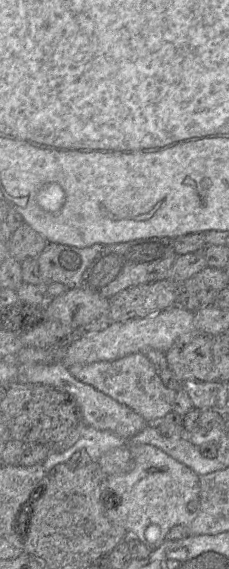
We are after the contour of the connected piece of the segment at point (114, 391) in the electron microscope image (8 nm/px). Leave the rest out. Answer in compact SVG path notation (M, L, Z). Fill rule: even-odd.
M132 353L112 361L98 361L88 364L74 364L68 367L70 373L78 380L89 384L117 402L128 406L141 415L148 424L154 424L167 413L172 406L176 390L164 385L158 371L145 353Z

